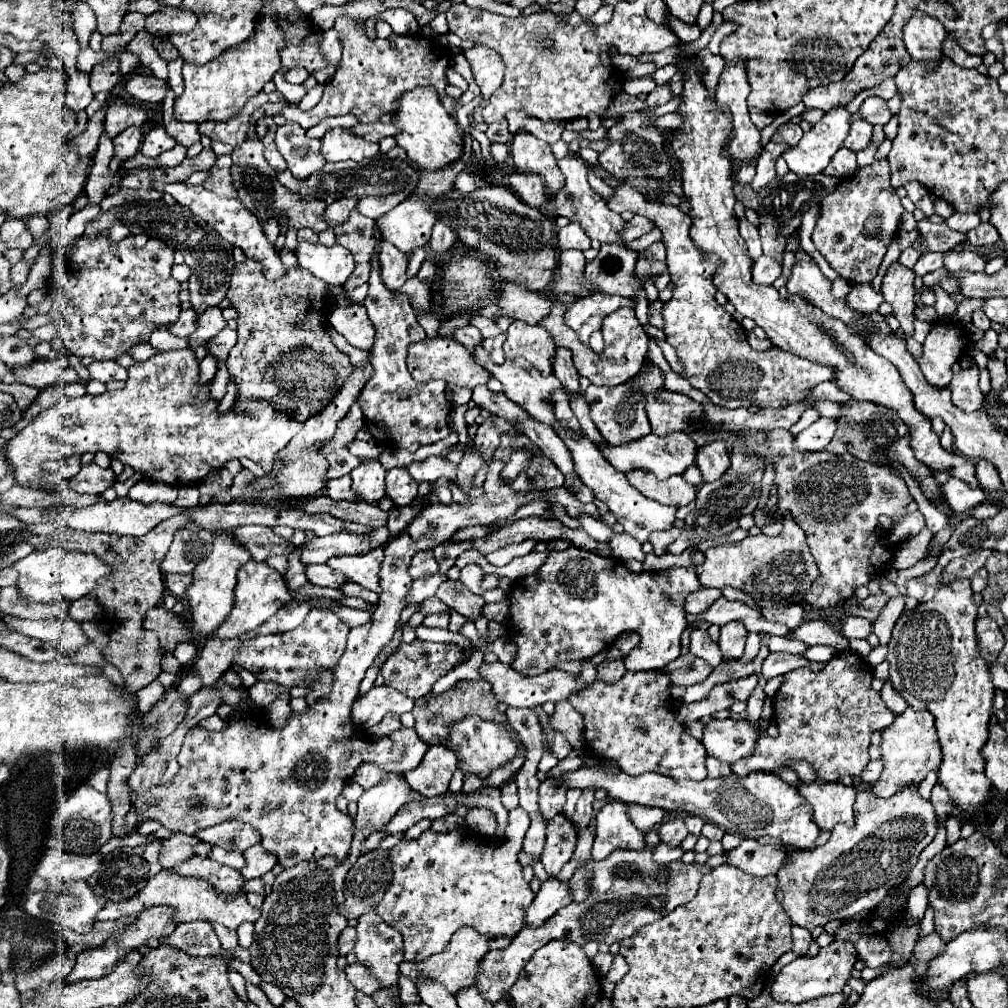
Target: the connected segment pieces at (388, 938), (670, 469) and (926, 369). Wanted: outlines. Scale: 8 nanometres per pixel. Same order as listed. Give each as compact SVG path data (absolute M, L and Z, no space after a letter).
M374 911L358 919L358 941L354 953L360 963L370 967L382 987L398 991L398 967L404 961L402 935L386 925Z
M654 433L640 437L636 441L624 443L624 445L598 445L602 455L618 469L618 471L630 471L630 469L646 469L656 473L658 479L666 479L670 475L680 475L688 465L694 463L698 447L686 433L670 433L666 437L656 437Z
M933 324L930 335L924 341L922 357L918 359L918 365L928 383L936 387L946 387L952 379L952 367L958 363L969 345L970 341L959 324Z

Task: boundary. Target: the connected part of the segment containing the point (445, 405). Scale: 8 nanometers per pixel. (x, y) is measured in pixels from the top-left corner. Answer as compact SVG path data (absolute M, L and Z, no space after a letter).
M374 229L376 247L370 259L370 291L364 299L364 307L368 309L368 317L372 325L376 327L376 343L370 353L370 363L374 365L374 375L366 383L366 387L360 393L360 407L364 411L364 419L368 423L368 429L372 431L376 441L382 441L390 447L400 447L406 451L416 451L422 445L436 443L438 439L444 439L450 435L448 419L452 405L446 399L446 383L444 381L432 381L420 387L410 377L410 371L406 367L406 351L408 345L414 341L420 341L426 337L424 329L420 327L414 309L410 307L410 299L402 291L390 291L382 281L382 265L378 259L378 247L384 241L380 235L380 229Z

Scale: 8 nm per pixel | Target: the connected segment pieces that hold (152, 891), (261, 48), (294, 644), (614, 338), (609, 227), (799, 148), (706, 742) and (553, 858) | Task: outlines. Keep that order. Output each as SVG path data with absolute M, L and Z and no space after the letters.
M162 869L156 877L152 877L148 881L148 885L138 891L134 897L124 899L124 901L106 901L106 907L98 913L96 921L108 921L112 917L124 917L124 915L134 915L140 913L142 909L154 907L154 905L168 905L172 909L176 909L176 919L178 923L188 923L188 921L196 921L196 919L206 919L206 921L216 921L222 923L228 929L236 929L240 923L244 921L256 921L260 917L260 909L254 909L248 905L246 897L234 897L234 901L226 901L226 897L218 897L218 893L214 893L214 889L210 889L210 885L206 885L206 881L198 881L194 877L182 877L174 871Z
M264 3L260 9L260 17L264 23L256 25L254 37L250 41L240 43L238 47L226 49L218 59L208 61L202 67L184 65L184 93L174 101L174 119L178 121L230 121L240 113L246 101L262 91L264 83L272 81L274 73L282 67L280 49L284 45L284 35L276 27L276 15L272 3Z
M312 609L304 623L294 631L278 633L278 635L258 635L244 643L240 653L234 657L234 665L248 669L258 679L272 679L284 687L296 685L312 685L318 681L318 671L328 669L334 671L340 661L350 625L346 625L334 611Z
M556 301L552 305L550 313L540 321L540 327L544 327L552 335L552 339L558 347L562 345L562 347L568 347L572 351L572 361L574 361L574 367L578 369L580 375L588 377L594 385L610 385L612 387L612 385L626 383L628 379L632 379L642 369L642 365L646 361L646 351L648 351L648 335L642 329L642 325L638 323L638 319L634 315L634 309L628 309L628 307L618 309L612 315L604 317L602 333L604 333L606 347L604 347L602 353L596 353L578 339L578 335L572 327L568 327L564 323L564 315L566 315L568 307L570 305L564 303L564 301Z
M574 155L574 157L564 157L558 161L558 167L562 169L564 177L566 177L566 185L562 189L560 195L566 195L566 197L554 197L554 205L556 205L556 211L558 215L562 217L568 217L570 221L576 221L582 225L582 229L588 233L588 237L592 241L600 241L600 243L620 243L622 245L622 239L620 239L620 231L624 227L624 221L618 213L610 211L606 207L606 201L596 195L592 191L592 187L588 185L588 161L584 161L580 155Z
M846 107L830 109L808 133L804 133L798 145L782 155L790 171L800 177L822 173L850 133L850 117Z
M714 719L704 729L702 745L706 747L708 755L714 755L720 761L732 765L738 759L744 759L754 753L758 737L760 731L748 719Z
M556 815L548 823L546 843L544 843L544 851L540 855L540 861L548 875L556 877L560 873L560 869L570 861L570 857L574 853L576 837L578 835L576 835L574 825L564 815Z

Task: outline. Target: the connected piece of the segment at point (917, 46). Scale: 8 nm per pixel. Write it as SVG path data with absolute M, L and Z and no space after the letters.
M916 9L912 17L902 27L904 45L912 59L916 61L936 61L942 57L942 41L946 39L946 29L936 17L928 17L924 11Z

